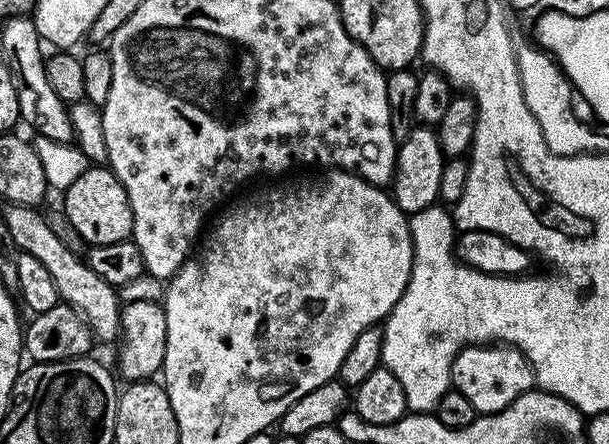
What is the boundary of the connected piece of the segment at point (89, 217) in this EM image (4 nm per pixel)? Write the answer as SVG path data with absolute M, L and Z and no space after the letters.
M89 166L88 171L82 173L82 177L78 177L78 181L74 181L74 185L70 185L68 191L63 192L62 199L64 199L62 209L66 213L70 225L74 225L74 229L78 229L78 233L83 237L85 244L110 245L131 236L132 210L130 209L130 201L126 197L126 189L122 189L122 181L118 181L116 174L107 166Z

